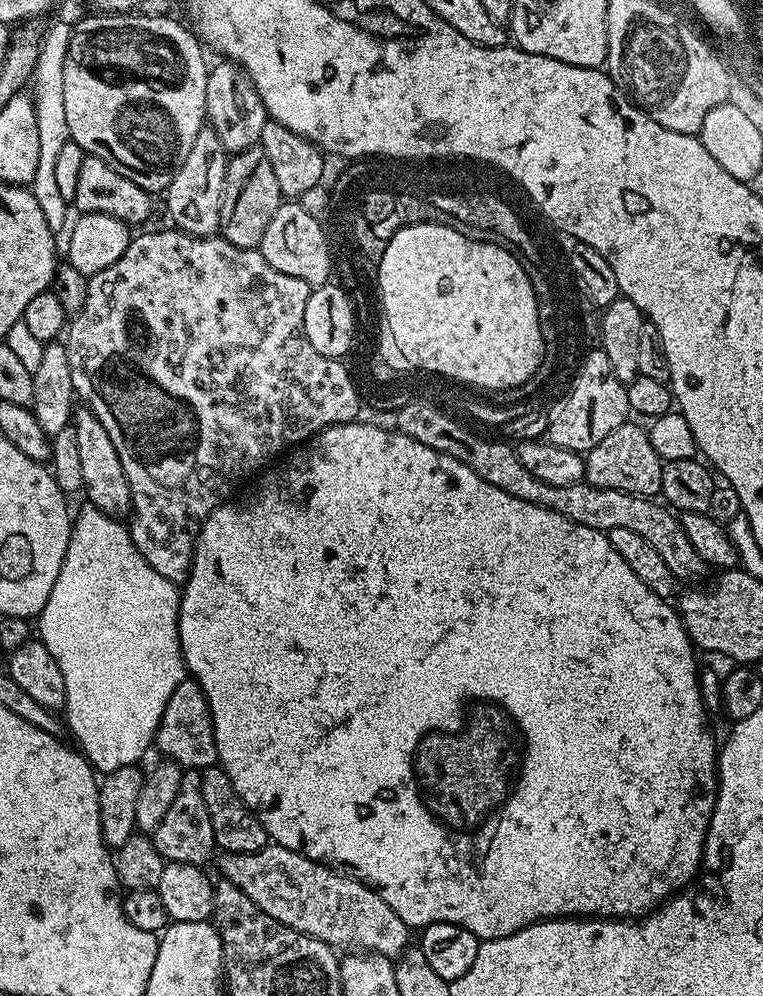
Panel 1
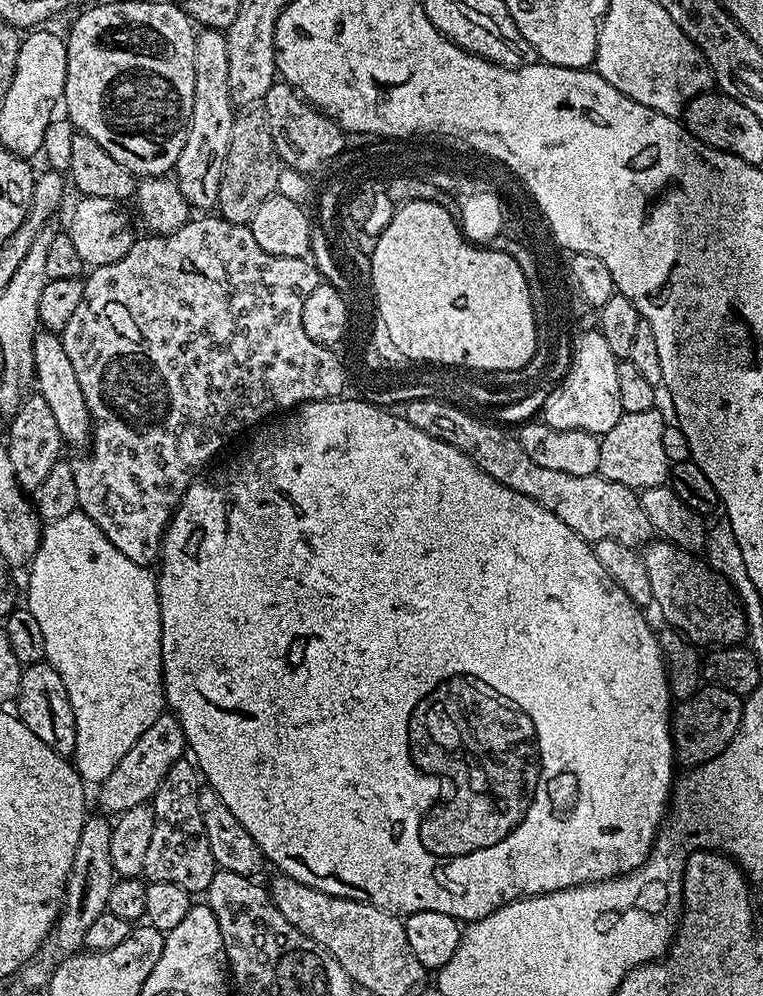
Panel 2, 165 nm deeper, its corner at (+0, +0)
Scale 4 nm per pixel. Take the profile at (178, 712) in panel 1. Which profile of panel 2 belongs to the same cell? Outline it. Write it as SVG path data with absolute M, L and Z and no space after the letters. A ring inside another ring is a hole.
M161 714L154 722L154 726L150 726L150 730L146 730L146 734L142 734L142 738L134 742L134 746L130 746L126 758L118 762L110 778L99 784L100 804L105 808L101 809L108 814L119 814L139 804L148 804L168 771L185 755L184 752L186 752L186 741L182 726L175 716Z

